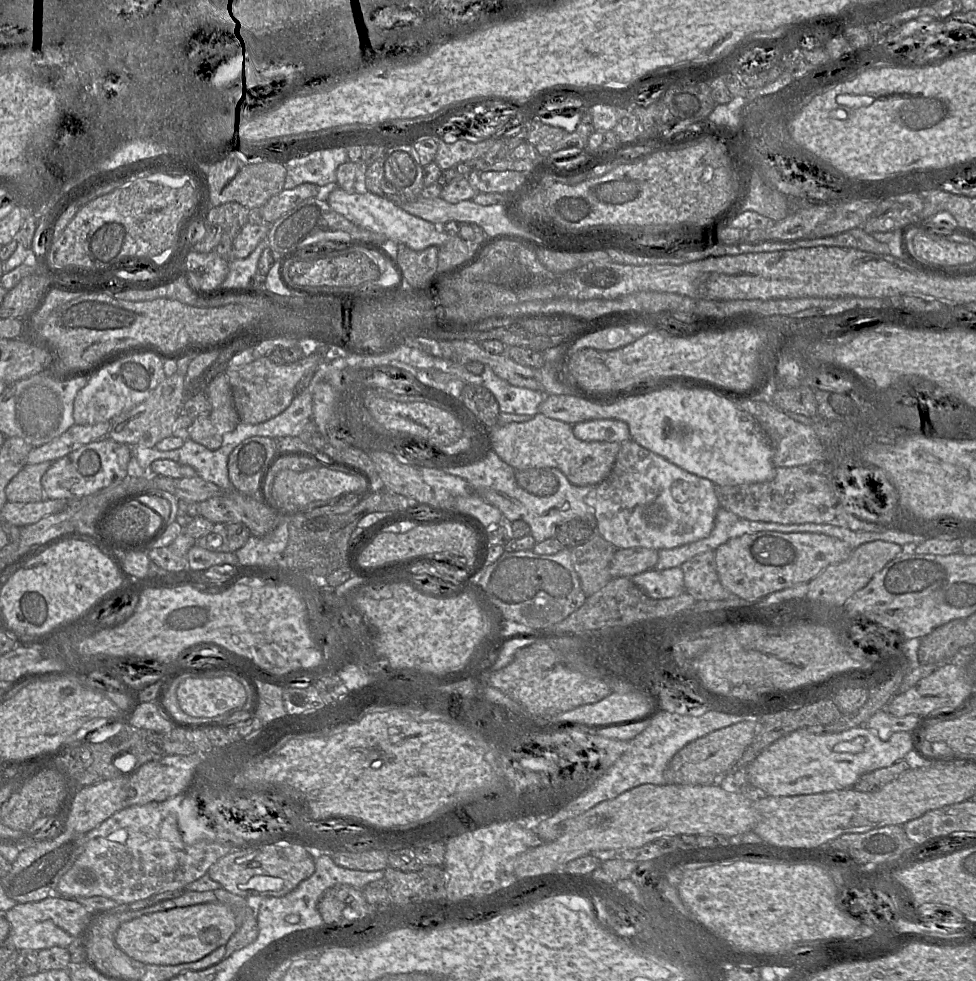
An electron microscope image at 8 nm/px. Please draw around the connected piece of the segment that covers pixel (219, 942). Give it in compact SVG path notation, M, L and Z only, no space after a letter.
M201 903L153 912L122 923L115 943L129 957L153 965L195 962L225 945L237 930L233 911L222 903Z

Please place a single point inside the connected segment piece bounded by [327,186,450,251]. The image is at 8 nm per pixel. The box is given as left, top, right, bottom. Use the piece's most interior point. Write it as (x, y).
(370, 211)

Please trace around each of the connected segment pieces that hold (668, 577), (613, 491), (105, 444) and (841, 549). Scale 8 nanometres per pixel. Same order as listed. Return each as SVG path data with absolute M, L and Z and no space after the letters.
M682 568L650 569L631 577L634 584L655 599L670 598L684 591Z
M630 439L621 443L609 476L585 498L594 507L596 533L616 549L671 549L707 537L720 507L716 486Z
M103 438L102 440L86 444L63 458L52 462L50 468L41 479L45 497L54 500L70 501L94 494L99 490L110 486L113 482L121 482L130 475L130 460L131 447L127 444L115 442L111 438Z
M759 531L729 539L715 549L715 562L722 585L745 600L757 600L772 592L809 582L827 566L847 560L852 551L847 543L822 533Z

